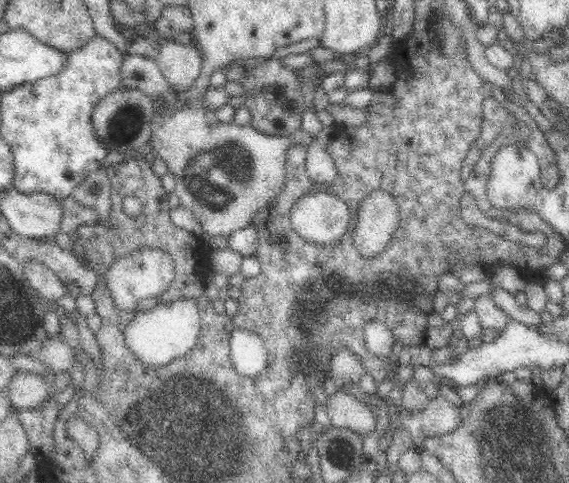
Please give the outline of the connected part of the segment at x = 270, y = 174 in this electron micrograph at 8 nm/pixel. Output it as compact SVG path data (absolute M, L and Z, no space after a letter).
M174 93L152 96L153 116L150 122L149 144L154 155L162 158L168 172L174 176L176 191L174 202L190 209L203 226L204 232L218 238L230 238L238 229L244 229L254 222L257 214L265 212L273 203L274 197L282 191L288 151L292 145L310 147L310 134L298 129L290 137L269 136L251 125L241 126L232 122L222 122L218 118L218 108L208 108L204 94L189 100L178 100Z

